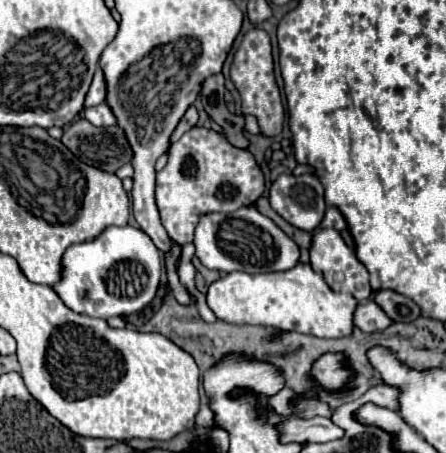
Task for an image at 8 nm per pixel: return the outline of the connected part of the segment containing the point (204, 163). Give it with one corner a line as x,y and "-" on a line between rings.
191,128
169,150
167,166
157,172
155,200
169,238
185,246
193,242
199,218
209,212
233,212
255,204
265,190
265,176
253,154
231,146
223,134
211,128

